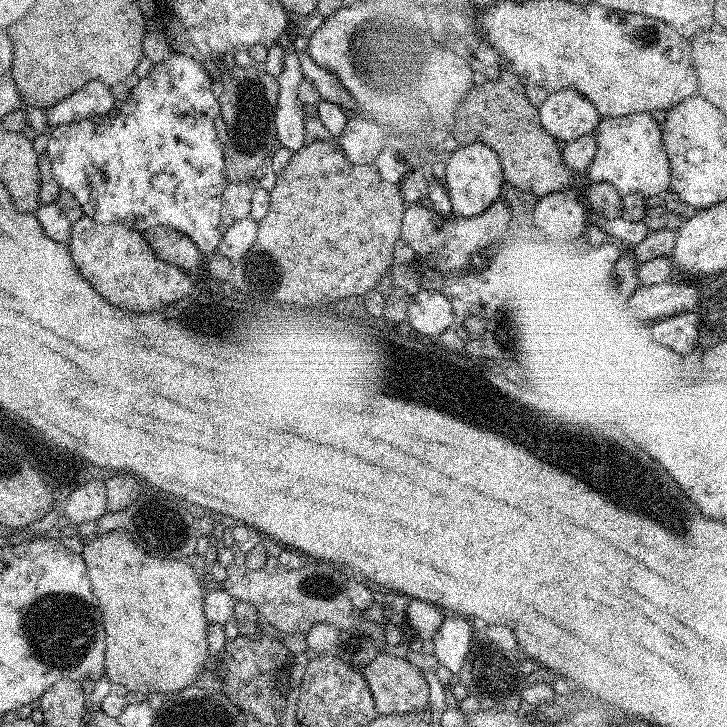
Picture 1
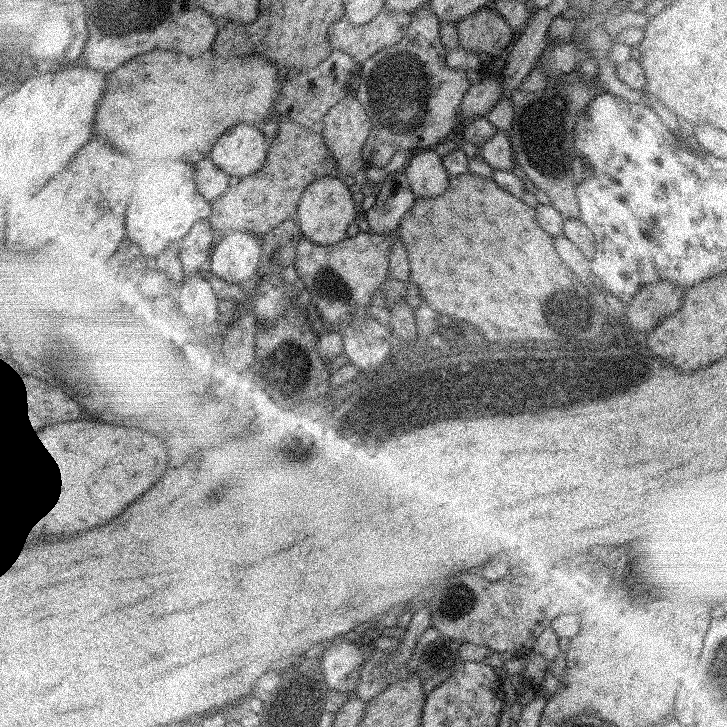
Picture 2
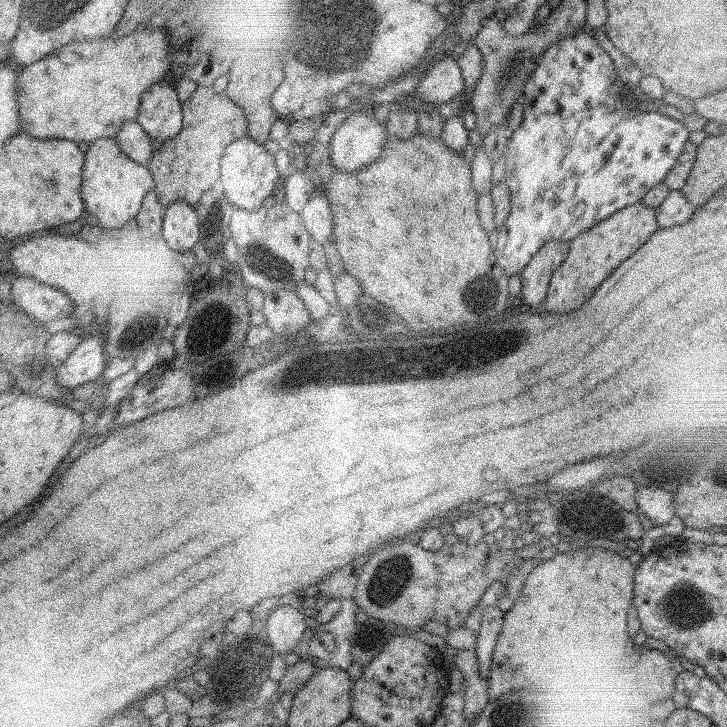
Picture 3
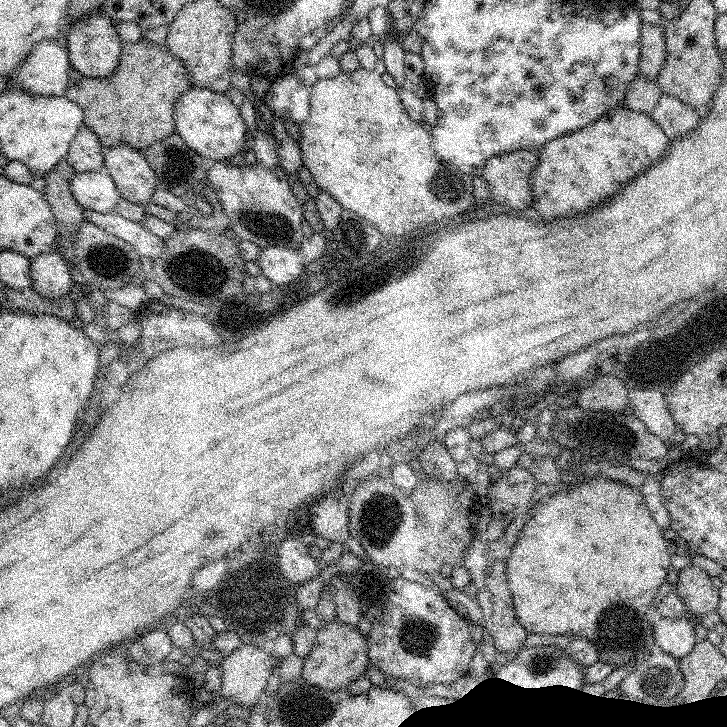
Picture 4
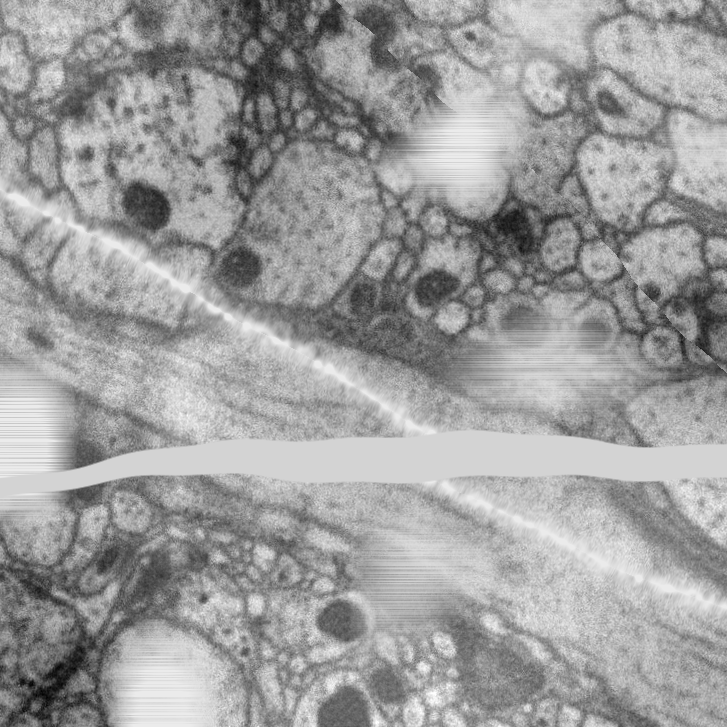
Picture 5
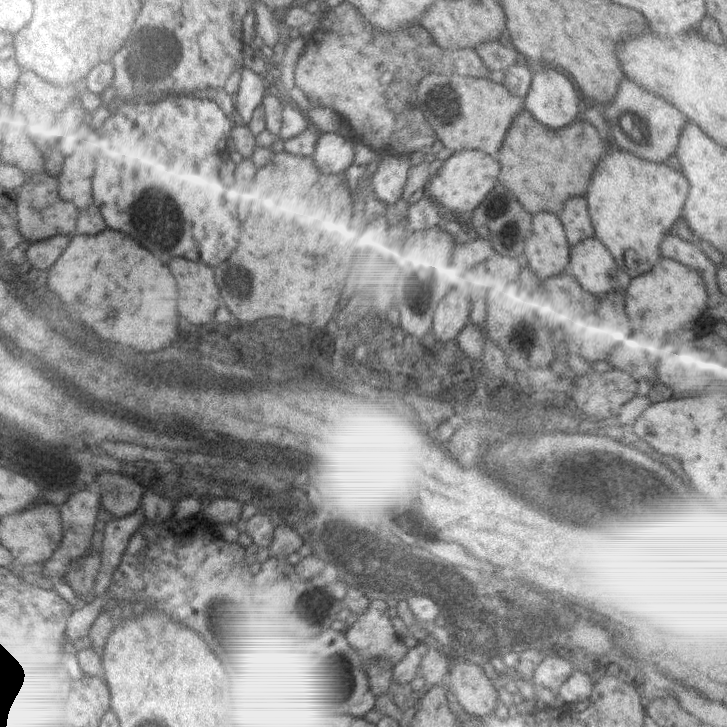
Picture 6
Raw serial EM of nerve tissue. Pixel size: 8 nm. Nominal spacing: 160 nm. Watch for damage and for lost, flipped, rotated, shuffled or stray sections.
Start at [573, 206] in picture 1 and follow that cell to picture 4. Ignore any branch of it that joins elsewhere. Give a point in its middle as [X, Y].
[125, 165]

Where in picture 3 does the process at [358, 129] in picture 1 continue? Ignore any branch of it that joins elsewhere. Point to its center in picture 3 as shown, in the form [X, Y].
[357, 140]

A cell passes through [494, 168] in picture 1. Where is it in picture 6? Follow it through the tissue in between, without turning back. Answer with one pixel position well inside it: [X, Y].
[468, 175]

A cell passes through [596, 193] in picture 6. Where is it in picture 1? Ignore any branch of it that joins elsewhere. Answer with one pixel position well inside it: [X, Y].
[630, 154]

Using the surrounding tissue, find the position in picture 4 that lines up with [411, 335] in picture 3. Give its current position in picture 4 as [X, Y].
[387, 237]

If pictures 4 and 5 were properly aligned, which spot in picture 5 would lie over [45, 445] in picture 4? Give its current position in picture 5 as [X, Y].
[700, 511]

